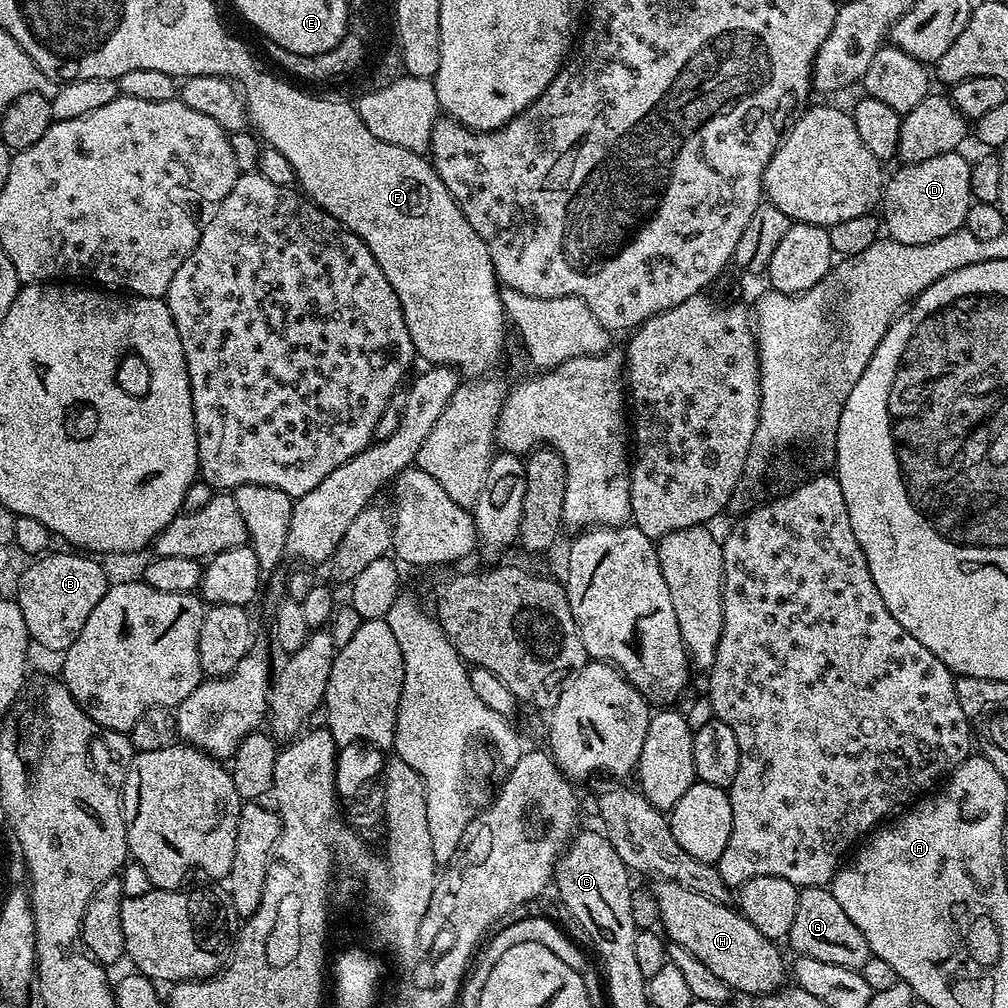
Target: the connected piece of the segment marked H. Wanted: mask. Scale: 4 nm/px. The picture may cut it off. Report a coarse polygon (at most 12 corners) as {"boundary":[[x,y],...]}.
{"boundary":[[673,880],[654,895],[663,935],[733,993],[785,983],[779,947]]}

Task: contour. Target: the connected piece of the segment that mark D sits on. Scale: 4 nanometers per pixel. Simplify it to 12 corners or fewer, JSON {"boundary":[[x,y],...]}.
{"boundary":[[959,151],[897,167],[882,224],[899,244],[965,227],[972,164]]}

